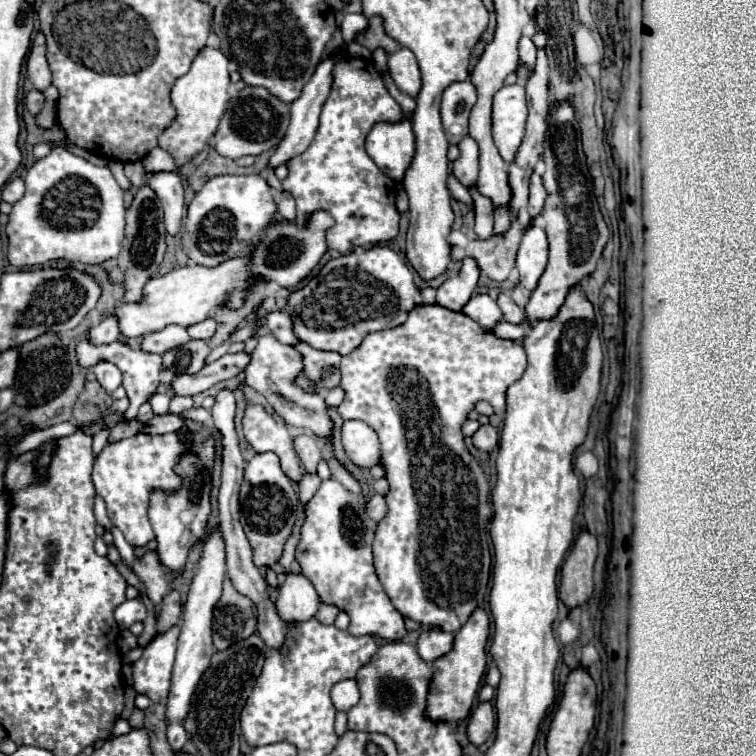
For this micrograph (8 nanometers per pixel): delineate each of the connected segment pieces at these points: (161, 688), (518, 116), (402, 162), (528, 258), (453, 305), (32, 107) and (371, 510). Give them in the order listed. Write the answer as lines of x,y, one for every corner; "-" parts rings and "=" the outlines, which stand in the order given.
174,626
164,634
156,634
144,648
142,658
132,664
134,690
146,694
152,702
164,700
170,692
178,632
180,628
=
512,84
502,86
492,104
492,136
494,144
500,150
500,156
506,162
512,162
522,138
524,138
524,124
528,116
526,92
524,86
=
408,116
400,122
376,122
366,138
368,156
390,176
402,180
412,156
414,156
414,134
=
532,224
522,236
518,256
516,256
516,268
520,272
520,284
528,292
532,292
536,288
536,282
542,276
546,264
548,264
546,232
538,224
=
464,260
462,262
462,270
448,278
436,292
436,302
444,308
450,310
462,310
462,306
468,302
468,298
472,296
476,282
478,282
478,266
474,264
474,260
=
30,90
28,96
26,96
26,106
28,106
28,110
30,110
32,114
42,112
44,102
46,102
46,98
44,98
44,94
42,94
40,90
=
374,494
374,496
368,500
366,514
368,514
372,520
380,522
380,520
384,518
384,514
386,514
386,502
384,502
384,496
380,496
380,494

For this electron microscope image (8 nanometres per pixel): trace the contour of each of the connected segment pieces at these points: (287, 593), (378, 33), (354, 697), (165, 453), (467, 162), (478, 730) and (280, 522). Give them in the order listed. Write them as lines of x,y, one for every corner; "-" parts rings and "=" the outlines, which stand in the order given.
288,574
276,598
276,612
282,622
286,626
294,626
298,622
310,620
316,616
318,606
320,600
310,580
306,580
302,574
=
374,16
374,18
370,20
368,32
356,36
356,40
358,40
362,46
366,46
370,52
374,52
376,48
384,48
386,54
392,54
392,52
396,52
396,50
400,48
400,44
386,34
384,22
382,22
380,16
=
354,678
348,680
340,680
338,684
334,684
332,688
332,702
336,706
336,710
350,710
356,702
360,700
360,692
358,692
358,684
=
182,426
176,432
170,434
142,434
138,432
132,438
122,438
118,442
108,442
104,450
96,456
92,482
96,488
96,494
100,494
106,502
110,520
122,530
126,542
132,546
146,546
154,540
154,532
148,520
148,506
150,506
150,494
154,490
164,492
180,492
182,490
182,478
174,472
174,466
180,464
182,456
190,450
192,442
180,442
178,434
188,434
188,428
=
464,136
462,142
458,144
458,148
460,148
460,156
458,156
458,160
454,160
452,170
464,186
476,184
476,178
478,178
478,144
472,136
=
480,702
470,716
470,722
468,722
470,742
480,746
494,732
494,726
496,726
496,716
494,716
492,704
490,702
=
274,452
256,454
246,464
244,484
240,488
240,524
244,528
246,538
250,540
254,564
258,568
270,568
280,560
284,544
292,534
300,510
302,504
296,492
296,484
284,474
278,456

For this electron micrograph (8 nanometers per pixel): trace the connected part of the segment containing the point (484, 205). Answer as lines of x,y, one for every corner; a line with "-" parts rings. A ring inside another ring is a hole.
471,187
469,193
474,201
474,231
476,234
480,234
479,239
487,240
493,235
493,204
488,197
479,192
477,187

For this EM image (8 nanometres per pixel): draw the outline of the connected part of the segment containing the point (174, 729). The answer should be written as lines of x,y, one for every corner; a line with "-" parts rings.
172,722
170,726
168,726
168,742
170,742
170,746
174,748
174,750
182,750
182,746
186,744
186,740
188,740
188,734
186,734
186,730
184,730
184,726
182,726
182,722

